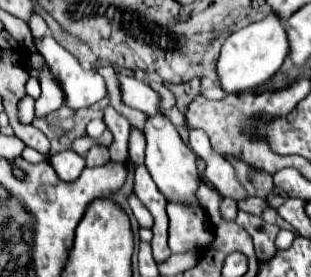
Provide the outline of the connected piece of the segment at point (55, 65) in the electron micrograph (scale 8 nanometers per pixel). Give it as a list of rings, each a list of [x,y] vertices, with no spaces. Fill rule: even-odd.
[[[52,34],[42,40],[34,40],[38,52],[44,56],[52,76],[58,80],[64,92],[64,104],[72,110],[82,110],[106,96],[104,78],[94,70],[82,70],[78,60],[64,50]]]

